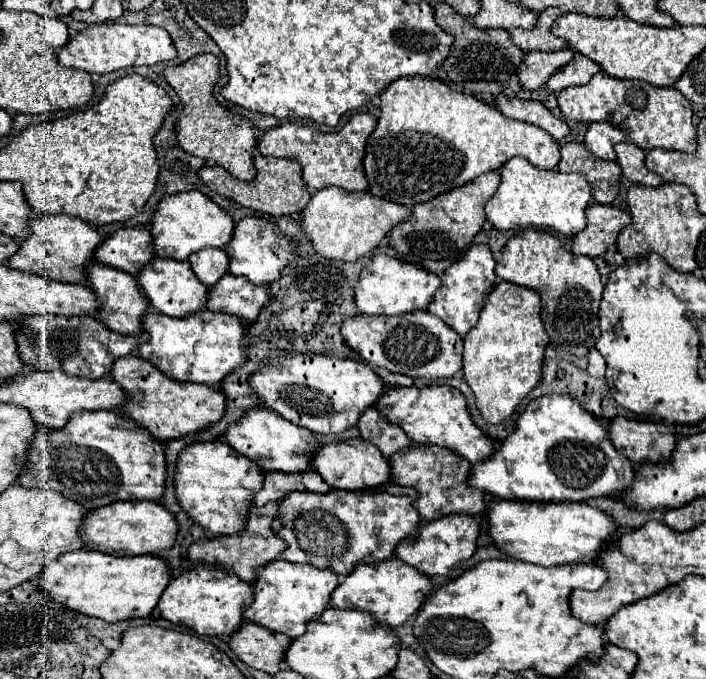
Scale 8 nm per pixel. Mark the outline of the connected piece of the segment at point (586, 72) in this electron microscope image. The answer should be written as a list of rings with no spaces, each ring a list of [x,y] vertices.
[[[576,53],[574,59],[568,65],[564,65],[560,71],[556,71],[546,85],[552,91],[562,91],[568,85],[574,85],[574,87],[586,85],[592,79],[592,75],[596,75],[598,71],[602,71],[598,63],[584,57],[582,53]]]

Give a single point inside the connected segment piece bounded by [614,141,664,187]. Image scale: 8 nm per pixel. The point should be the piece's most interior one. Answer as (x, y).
(630, 157)

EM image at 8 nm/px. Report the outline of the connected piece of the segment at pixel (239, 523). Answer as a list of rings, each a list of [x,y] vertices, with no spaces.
[[[226,441],[196,443],[186,447],[178,457],[176,495],[182,509],[204,529],[214,535],[238,535],[246,525],[252,497],[264,483],[264,471],[236,453]]]

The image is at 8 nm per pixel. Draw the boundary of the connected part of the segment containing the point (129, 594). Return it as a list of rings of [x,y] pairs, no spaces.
[[[96,551],[64,553],[42,573],[42,589],[64,607],[108,623],[150,617],[170,581],[170,567],[156,555],[114,557]]]

